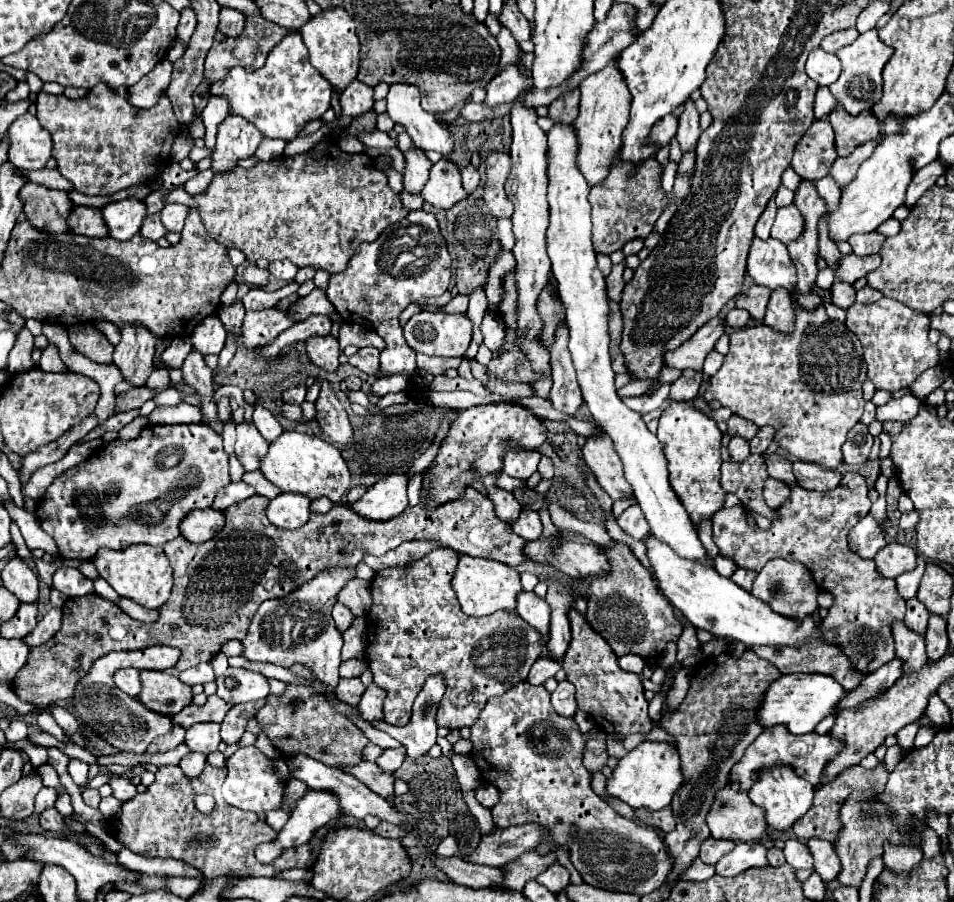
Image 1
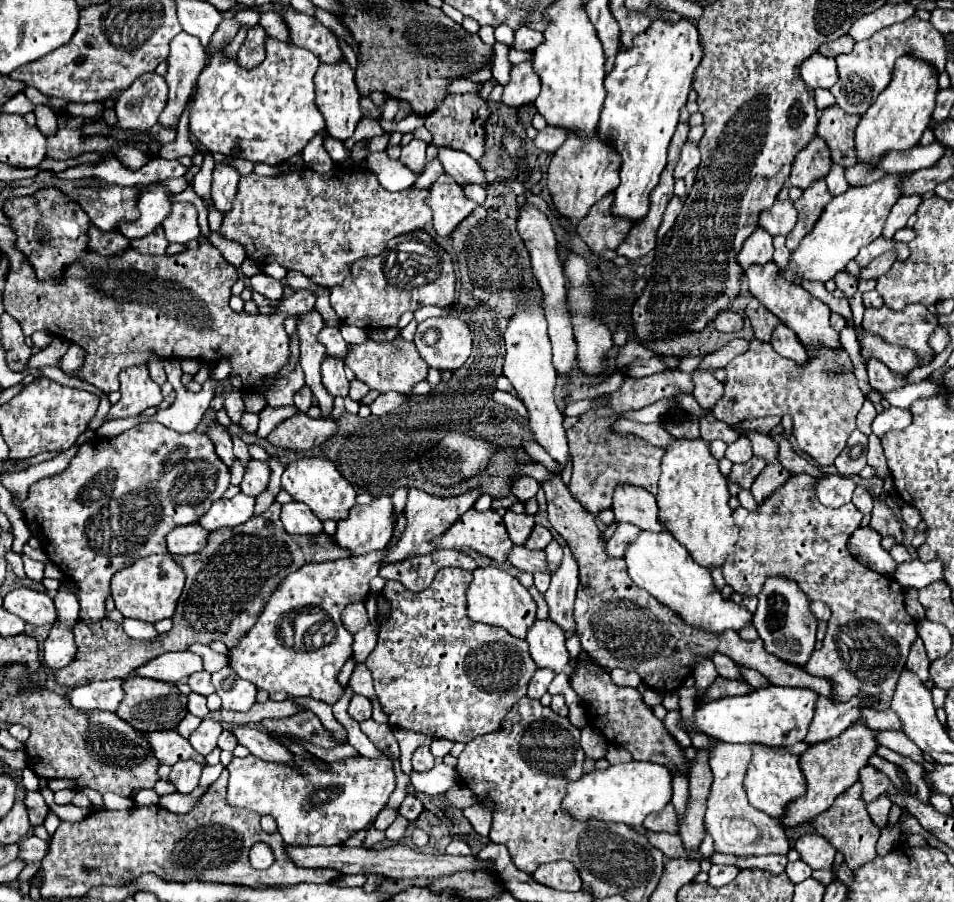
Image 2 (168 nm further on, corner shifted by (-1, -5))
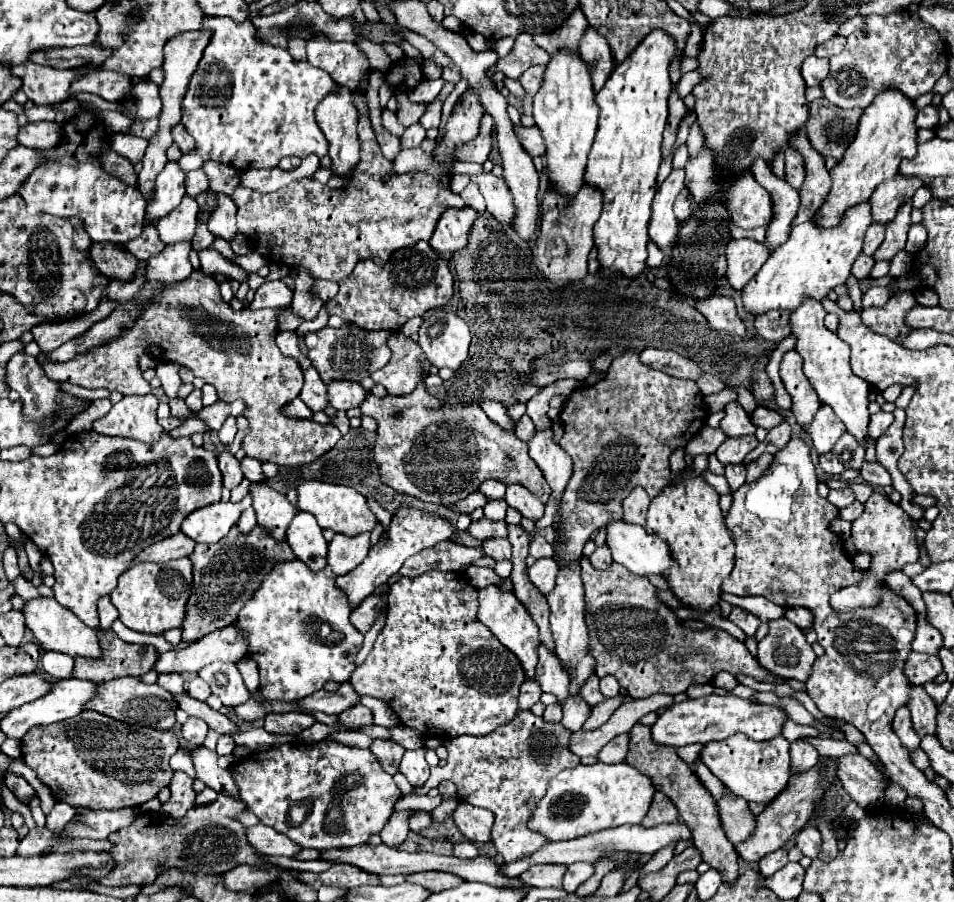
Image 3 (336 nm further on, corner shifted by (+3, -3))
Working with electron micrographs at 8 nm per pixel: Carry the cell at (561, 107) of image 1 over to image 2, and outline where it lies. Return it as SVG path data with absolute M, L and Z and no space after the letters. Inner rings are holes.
M547 125L543 131L539 131L539 135L535 137L535 145L541 149L541 151L547 151L547 153L555 153L563 141L567 139L569 131L563 129L563 127L551 127Z

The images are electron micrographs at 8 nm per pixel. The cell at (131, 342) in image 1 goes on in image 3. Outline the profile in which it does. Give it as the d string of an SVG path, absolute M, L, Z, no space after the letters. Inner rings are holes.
M151 393L143 397L123 397L107 415L93 421L93 431L101 435L129 437L143 443L159 441L163 427L157 423L159 399Z

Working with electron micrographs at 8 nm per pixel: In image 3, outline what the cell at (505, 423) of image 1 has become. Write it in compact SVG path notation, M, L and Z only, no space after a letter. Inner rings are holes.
M403 507L397 511L397 515L391 521L391 527L385 531L387 539L379 539L379 545L375 545L367 557L367 561L363 561L363 565L359 565L359 569L353 569L351 573L337 577L335 585L339 585L339 589L343 589L343 593L347 593L347 599L351 601L351 609L357 609L365 597L369 597L377 587L385 585L387 579L391 575L395 575L401 565L405 563L407 557L439 543L451 537L451 525L449 521L441 519L441 517L433 517L427 513L421 513L417 509L409 509Z

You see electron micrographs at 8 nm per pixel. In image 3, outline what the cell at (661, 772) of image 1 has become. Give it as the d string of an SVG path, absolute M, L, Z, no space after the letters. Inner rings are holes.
M595 763L565 769L551 779L547 793L531 811L531 831L543 833L547 841L571 841L619 825L637 825L647 815L655 787L649 777L627 763Z

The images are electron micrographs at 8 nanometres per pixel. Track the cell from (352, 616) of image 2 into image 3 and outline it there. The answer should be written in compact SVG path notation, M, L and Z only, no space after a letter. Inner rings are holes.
M371 595L367 597L361 607L357 607L351 613L351 623L359 633L367 633L371 629L371 625L375 623L375 615L377 611L387 611L387 595Z

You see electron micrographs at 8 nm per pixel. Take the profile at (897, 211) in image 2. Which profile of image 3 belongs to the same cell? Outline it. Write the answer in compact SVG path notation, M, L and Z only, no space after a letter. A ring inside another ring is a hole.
M871 225L865 233L865 243L863 243L863 253L865 255L873 255L877 251L877 247L881 245L885 237L885 225Z

